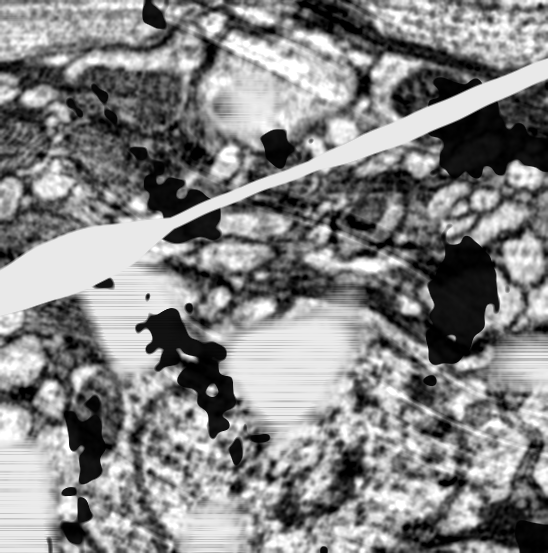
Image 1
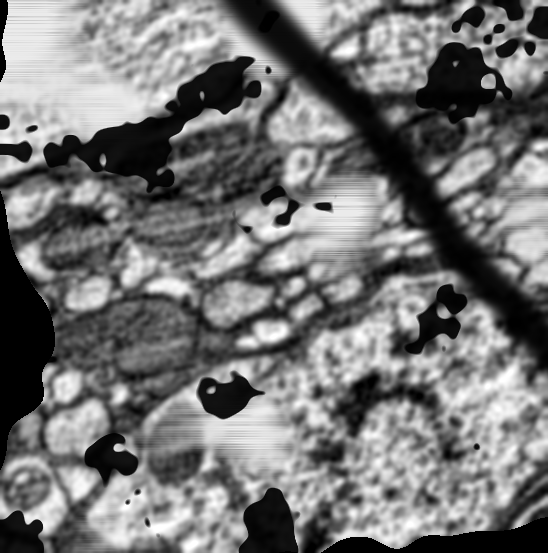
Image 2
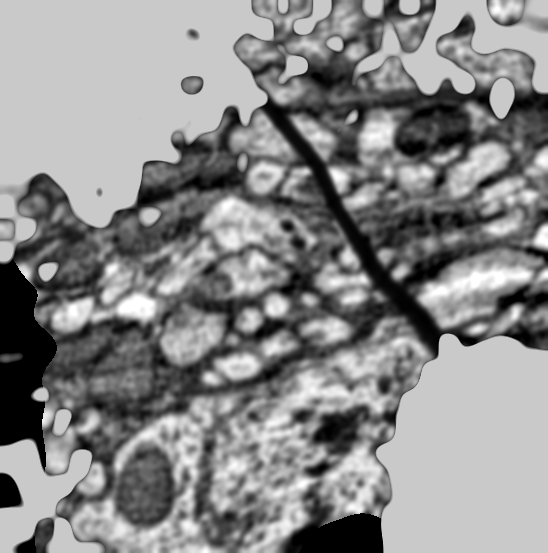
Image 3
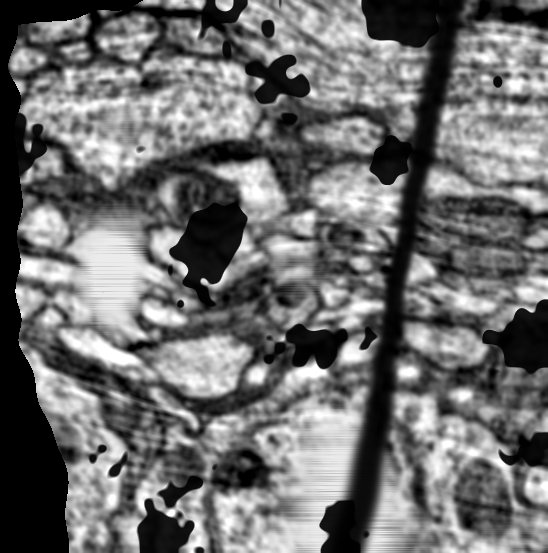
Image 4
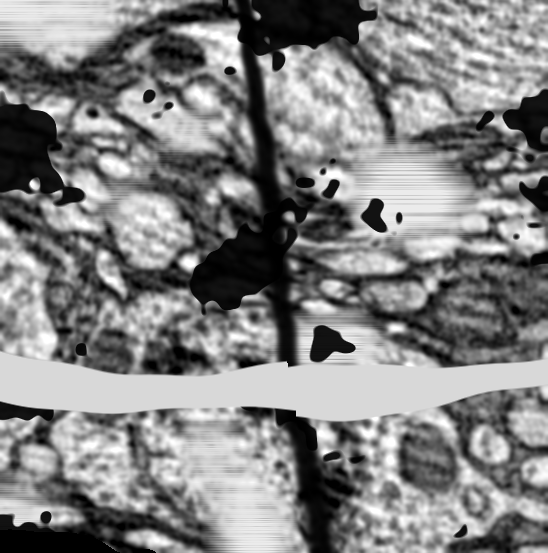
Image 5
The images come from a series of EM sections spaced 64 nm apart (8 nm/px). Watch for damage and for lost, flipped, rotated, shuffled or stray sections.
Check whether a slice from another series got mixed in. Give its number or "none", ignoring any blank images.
none

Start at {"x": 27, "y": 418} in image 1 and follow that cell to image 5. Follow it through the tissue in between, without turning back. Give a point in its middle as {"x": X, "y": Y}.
{"x": 545, "y": 471}

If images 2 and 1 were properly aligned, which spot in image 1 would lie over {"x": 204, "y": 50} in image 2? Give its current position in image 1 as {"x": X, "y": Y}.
{"x": 137, "y": 0}

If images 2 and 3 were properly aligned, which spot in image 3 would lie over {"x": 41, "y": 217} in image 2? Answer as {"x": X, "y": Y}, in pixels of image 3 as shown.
{"x": 39, "y": 237}

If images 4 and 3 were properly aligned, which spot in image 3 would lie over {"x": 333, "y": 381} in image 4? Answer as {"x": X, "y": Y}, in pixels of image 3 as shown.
{"x": 378, "y": 346}

